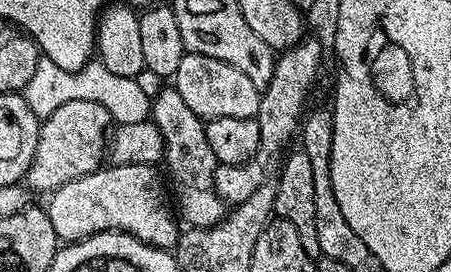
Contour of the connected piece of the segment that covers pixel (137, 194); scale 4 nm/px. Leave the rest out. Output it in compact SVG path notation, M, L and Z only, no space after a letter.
M112 163L101 166L94 174L68 182L53 192L48 212L57 240L64 243L88 239L104 231L122 231L152 247L170 251L176 246L180 228L169 198L167 201L166 197L166 183L157 166Z

